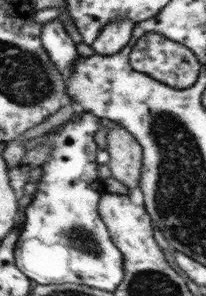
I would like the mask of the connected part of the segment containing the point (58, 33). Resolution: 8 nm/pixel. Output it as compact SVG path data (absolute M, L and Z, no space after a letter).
M60 17L43 22L41 27L41 42L45 47L50 60L55 63L58 71L64 73L78 61L80 55L76 43L68 36Z

